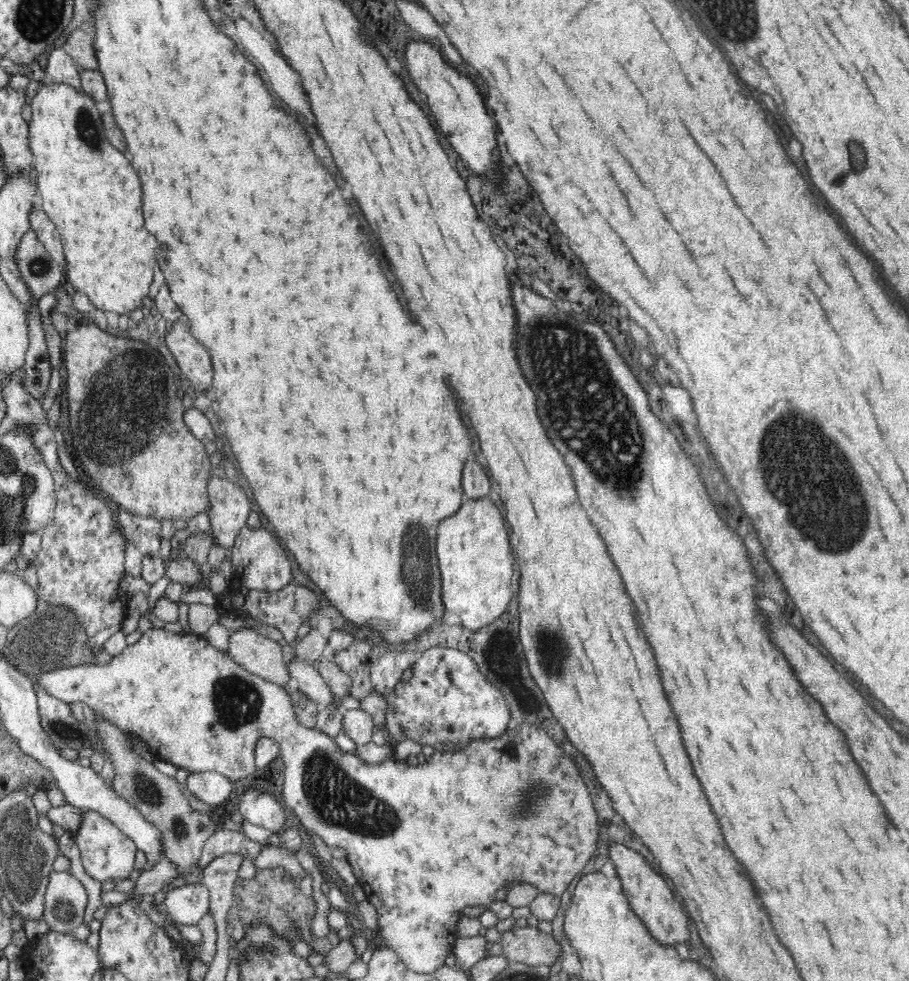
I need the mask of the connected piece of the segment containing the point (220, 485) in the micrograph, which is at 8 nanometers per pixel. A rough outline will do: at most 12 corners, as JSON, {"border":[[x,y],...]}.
{"border":[[209,478],[213,542],[231,547],[252,512],[240,484]]}

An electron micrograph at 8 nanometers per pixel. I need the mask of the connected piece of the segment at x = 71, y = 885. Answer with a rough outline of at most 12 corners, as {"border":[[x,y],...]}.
{"border":[[68,870],[50,872],[43,919],[70,935],[87,895]]}

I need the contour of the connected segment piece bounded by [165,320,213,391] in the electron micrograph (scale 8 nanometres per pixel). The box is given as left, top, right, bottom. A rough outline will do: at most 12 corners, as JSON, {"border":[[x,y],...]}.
{"border":[[186,320],[168,325],[165,342],[184,377],[205,391],[208,350]]}

